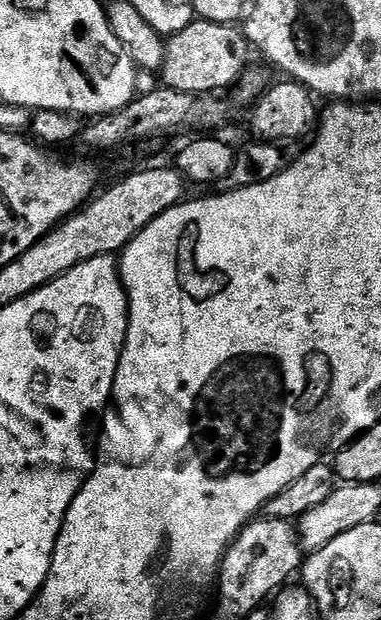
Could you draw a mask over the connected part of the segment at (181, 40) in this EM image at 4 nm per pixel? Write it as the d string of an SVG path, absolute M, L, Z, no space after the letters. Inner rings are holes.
M195 18L191 24L184 26L184 30L172 34L166 40L166 61L160 80L165 87L180 90L184 94L222 94L225 88L233 89L247 68L251 67L250 52L252 45L241 27Z

